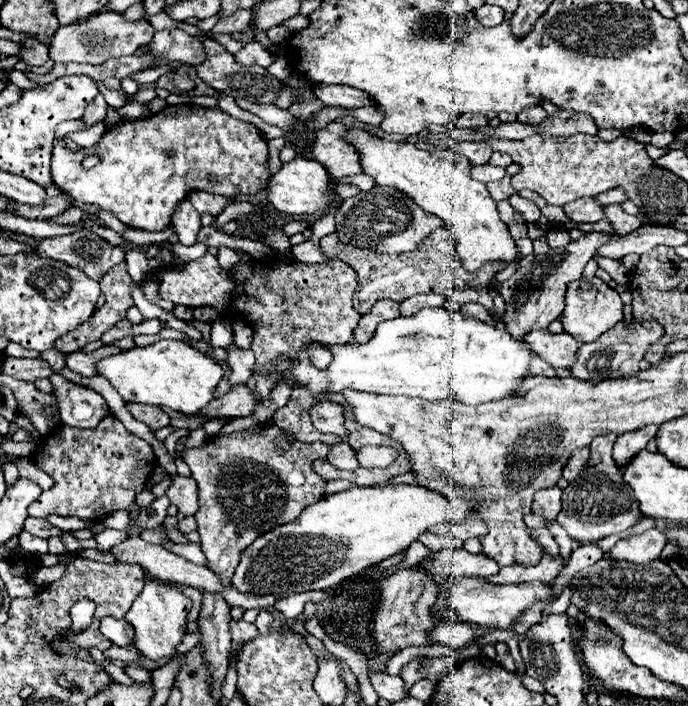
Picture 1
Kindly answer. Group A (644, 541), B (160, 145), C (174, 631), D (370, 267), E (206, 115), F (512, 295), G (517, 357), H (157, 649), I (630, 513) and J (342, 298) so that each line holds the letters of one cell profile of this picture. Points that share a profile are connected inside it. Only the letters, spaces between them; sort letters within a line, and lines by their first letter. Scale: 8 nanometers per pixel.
A
B E
C H
D
F
G
I
J

